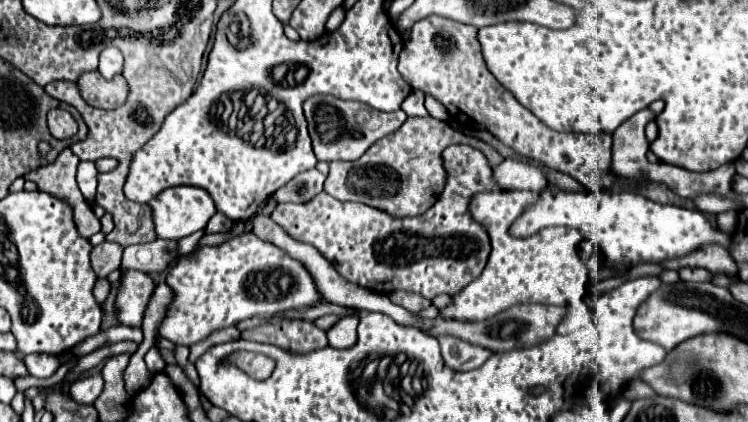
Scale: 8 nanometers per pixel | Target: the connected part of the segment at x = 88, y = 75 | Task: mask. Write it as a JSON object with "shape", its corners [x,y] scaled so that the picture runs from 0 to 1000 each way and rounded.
{"shape":[[[131,166],[112,171],[102,190],[102,204],[115,246],[139,261],[158,256],[171,227],[171,199],[160,175],[155,175],[155,185],[150,190],[142,190]]]}

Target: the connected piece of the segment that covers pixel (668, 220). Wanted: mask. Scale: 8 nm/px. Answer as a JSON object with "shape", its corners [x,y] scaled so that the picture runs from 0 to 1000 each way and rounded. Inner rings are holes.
{"shape":[[[730,441],[727,450],[719,455],[717,479],[711,488],[701,493],[701,507],[695,507],[695,521],[690,521],[684,531],[682,555],[690,564],[706,564],[730,536],[762,536],[762,540],[781,550],[781,559],[786,569],[799,569],[810,611],[824,626],[856,626],[856,621],[882,621],[882,616],[893,616],[893,611],[906,611],[906,607],[933,592],[941,578],[963,578],[963,583],[973,588],[976,569],[979,569],[976,555],[968,555],[960,540],[952,540],[936,498],[917,498],[917,493],[906,493],[906,488],[882,488],[856,460],[848,460],[848,455],[826,455],[826,460],[805,455],[799,464],[799,488],[797,488],[797,460],[791,460],[791,455],[773,455],[773,460],[770,455],[738,455]]]}

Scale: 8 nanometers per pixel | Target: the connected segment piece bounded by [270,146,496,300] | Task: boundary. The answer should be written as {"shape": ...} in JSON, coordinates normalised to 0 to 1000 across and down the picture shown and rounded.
{"shape":[[[599,346],[591,360],[591,389],[596,398],[596,441],[588,469],[567,507],[553,517],[524,517],[516,502],[508,502],[489,483],[455,479],[436,455],[428,455],[409,483],[372,483],[364,498],[361,517],[374,531],[390,564],[425,588],[430,607],[439,611],[463,664],[479,678],[487,678],[492,687],[497,682],[505,697],[519,697],[521,687],[548,687],[564,697],[572,711],[578,711],[583,697],[604,701],[615,692],[626,668],[636,664],[652,621],[655,569],[650,545],[628,517],[626,479],[639,455],[663,450],[663,436],[658,431],[658,398],[647,379],[647,365],[628,346]]]}

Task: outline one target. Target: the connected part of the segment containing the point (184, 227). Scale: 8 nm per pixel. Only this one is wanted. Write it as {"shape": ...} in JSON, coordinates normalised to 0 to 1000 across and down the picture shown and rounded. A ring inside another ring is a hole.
{"shape":[[[230,441],[225,450],[217,450],[214,460],[209,460],[209,469],[203,469],[198,488],[203,498],[209,559],[217,569],[241,569],[262,545],[270,545],[289,502],[283,469],[270,445],[259,441]]]}

